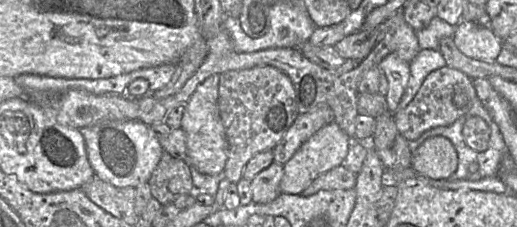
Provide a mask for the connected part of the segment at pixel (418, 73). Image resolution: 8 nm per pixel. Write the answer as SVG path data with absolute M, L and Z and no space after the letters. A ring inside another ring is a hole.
M420 50L410 62L410 78L399 102L398 109L404 109L414 99L426 77L433 71L447 67L439 50Z

